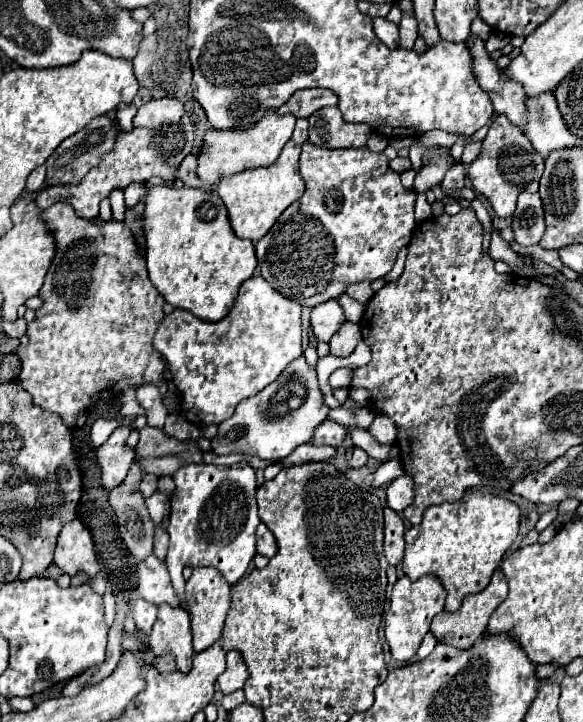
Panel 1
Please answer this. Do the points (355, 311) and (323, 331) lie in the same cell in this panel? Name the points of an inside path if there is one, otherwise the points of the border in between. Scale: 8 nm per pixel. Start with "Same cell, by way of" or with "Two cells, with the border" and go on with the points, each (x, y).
Two cells, with the border (337, 299), (344, 311), (346, 320)

